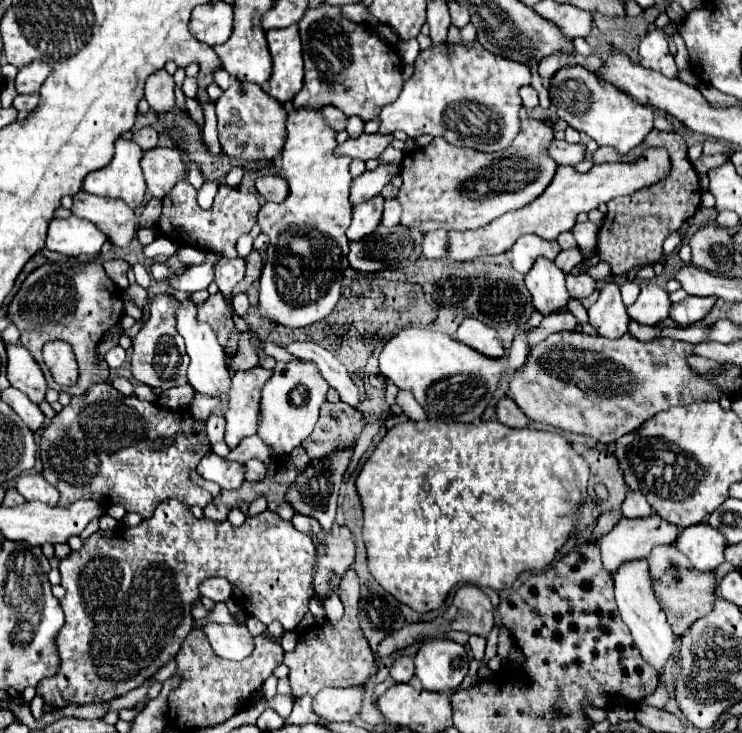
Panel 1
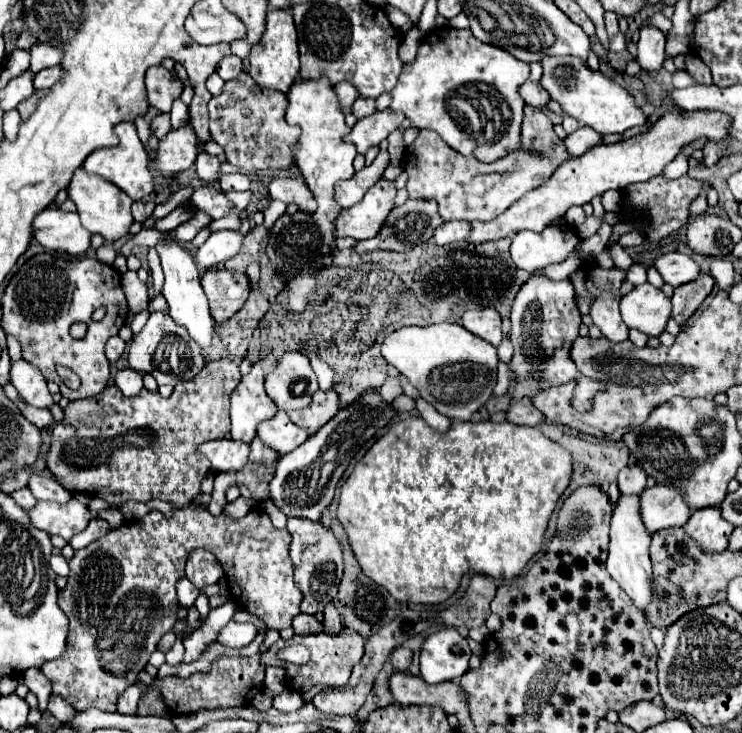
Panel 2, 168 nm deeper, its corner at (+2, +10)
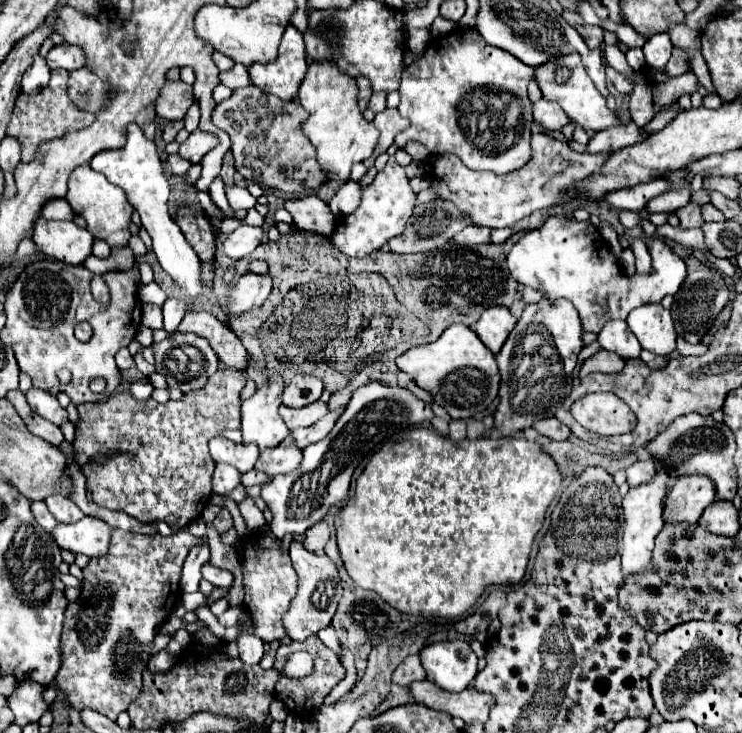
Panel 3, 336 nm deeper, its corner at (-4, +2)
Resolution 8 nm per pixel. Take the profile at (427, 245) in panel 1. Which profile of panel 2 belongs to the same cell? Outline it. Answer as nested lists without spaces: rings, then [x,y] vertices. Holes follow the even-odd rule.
[[[446,221],[442,227],[436,229],[434,241],[438,245],[446,245],[452,241],[464,241],[470,231],[472,231],[472,225],[468,221]]]

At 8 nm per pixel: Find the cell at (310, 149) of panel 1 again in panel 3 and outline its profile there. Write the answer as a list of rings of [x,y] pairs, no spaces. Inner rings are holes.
[[[326,61],[322,65],[310,63],[308,73],[300,85],[298,99],[300,105],[310,113],[302,123],[302,131],[314,145],[322,171],[328,179],[348,181],[352,165],[368,159],[378,141],[378,129],[358,111],[354,79],[338,73],[338,69],[334,69],[334,65],[326,65]]]

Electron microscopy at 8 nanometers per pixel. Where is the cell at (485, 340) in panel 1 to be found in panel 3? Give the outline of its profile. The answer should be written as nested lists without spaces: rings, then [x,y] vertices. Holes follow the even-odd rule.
[[[490,307],[486,309],[486,313],[482,313],[478,323],[474,325],[474,331],[492,353],[498,353],[506,337],[510,335],[510,331],[514,329],[514,325],[516,325],[516,319],[510,315],[508,309]]]

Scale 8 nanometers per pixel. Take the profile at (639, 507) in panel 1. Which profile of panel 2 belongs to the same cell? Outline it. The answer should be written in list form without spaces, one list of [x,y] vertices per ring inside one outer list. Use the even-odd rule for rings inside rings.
[[[626,465],[618,473],[618,487],[622,493],[640,495],[646,487],[646,473],[638,465]]]

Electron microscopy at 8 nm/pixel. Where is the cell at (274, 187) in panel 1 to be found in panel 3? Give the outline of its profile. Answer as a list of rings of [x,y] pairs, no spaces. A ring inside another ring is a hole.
[[[316,195],[288,199],[284,203],[284,207],[292,215],[294,225],[298,225],[304,231],[320,233],[326,237],[330,237],[330,233],[334,231],[336,219],[334,219],[330,207],[322,199],[318,199]]]

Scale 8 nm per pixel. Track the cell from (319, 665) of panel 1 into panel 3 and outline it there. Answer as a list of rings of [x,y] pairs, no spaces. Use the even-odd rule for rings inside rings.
[[[314,635],[314,637],[308,637],[306,641],[292,641],[290,645],[282,645],[282,647],[278,649],[274,667],[276,667],[278,671],[282,671],[282,667],[284,667],[284,663],[286,663],[286,657],[288,657],[290,653],[294,653],[294,651],[308,651],[308,653],[314,657],[314,661],[316,661],[314,671],[312,671],[312,675],[308,675],[308,677],[304,677],[304,679],[280,677],[280,681],[276,683],[276,695],[280,697],[280,701],[284,701],[288,713],[298,715],[298,717],[308,717],[312,711],[316,711],[316,709],[322,705],[324,697],[332,691],[332,687],[344,679],[346,669],[344,669],[344,665],[340,663],[338,655],[336,655],[332,649],[328,649],[316,635]]]

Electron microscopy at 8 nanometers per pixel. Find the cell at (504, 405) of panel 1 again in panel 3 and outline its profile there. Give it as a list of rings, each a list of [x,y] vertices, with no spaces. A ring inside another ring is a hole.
[[[546,417],[546,419],[538,419],[532,429],[538,431],[538,435],[556,439],[556,441],[564,441],[570,437],[570,429],[566,429],[566,425],[562,425],[560,421],[556,421],[556,417]]]

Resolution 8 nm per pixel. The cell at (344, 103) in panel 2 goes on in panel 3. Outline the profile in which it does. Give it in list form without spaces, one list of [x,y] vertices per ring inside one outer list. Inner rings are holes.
[[[358,77],[358,79],[356,79],[356,85],[358,85],[358,105],[360,105],[360,109],[364,111],[366,105],[368,105],[368,99],[370,99],[370,95],[372,95],[370,81],[366,81],[366,77]]]

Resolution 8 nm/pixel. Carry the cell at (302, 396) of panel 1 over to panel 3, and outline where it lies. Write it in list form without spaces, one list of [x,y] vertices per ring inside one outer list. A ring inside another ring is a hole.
[[[298,373],[292,383],[282,393],[282,403],[286,407],[304,407],[318,401],[322,395],[322,379],[314,375]]]

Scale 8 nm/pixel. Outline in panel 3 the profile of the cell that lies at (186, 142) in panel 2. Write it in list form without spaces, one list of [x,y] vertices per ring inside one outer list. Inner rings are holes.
[[[196,129],[194,133],[190,133],[190,137],[180,145],[178,149],[178,155],[190,163],[200,163],[202,157],[214,149],[218,145],[218,139],[216,135],[212,133],[204,133],[200,129]]]

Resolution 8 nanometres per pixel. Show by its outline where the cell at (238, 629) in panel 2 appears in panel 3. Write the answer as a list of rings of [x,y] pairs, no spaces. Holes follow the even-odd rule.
[[[242,633],[238,637],[238,651],[240,651],[240,659],[246,665],[256,665],[264,655],[264,643],[254,633]]]

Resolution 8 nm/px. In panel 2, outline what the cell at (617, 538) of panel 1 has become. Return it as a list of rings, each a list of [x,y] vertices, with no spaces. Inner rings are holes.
[[[654,485],[652,489],[644,489],[640,497],[642,521],[650,533],[666,527],[682,527],[692,515],[682,489],[672,489],[672,485]]]

